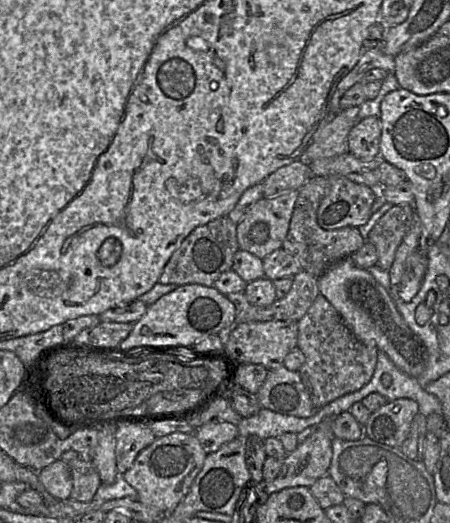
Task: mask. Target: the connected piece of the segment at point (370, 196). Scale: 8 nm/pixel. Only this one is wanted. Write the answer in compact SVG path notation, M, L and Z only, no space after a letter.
M340 175L327 177L328 192L317 210L317 222L325 230L365 225L372 215L376 195L366 185Z

